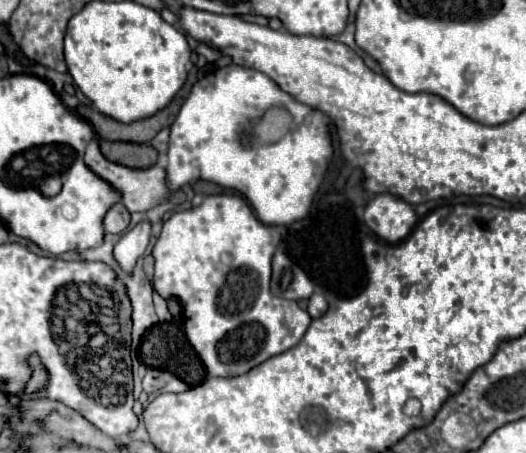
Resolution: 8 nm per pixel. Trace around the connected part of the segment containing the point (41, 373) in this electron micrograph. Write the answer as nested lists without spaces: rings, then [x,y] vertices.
[[[31,356],[31,366],[33,366],[33,376],[29,380],[29,386],[27,390],[39,390],[39,388],[45,388],[47,386],[47,372],[41,364],[41,360],[37,356]]]

